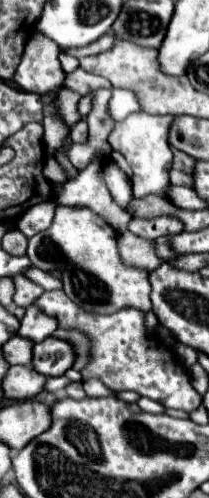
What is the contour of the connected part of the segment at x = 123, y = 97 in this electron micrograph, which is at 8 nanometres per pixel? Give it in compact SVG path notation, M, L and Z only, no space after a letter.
M113 90L113 96L111 96L109 108L107 108L109 118L113 122L121 122L129 112L135 112L135 110L139 110L139 106L137 106L137 100L135 100L135 96L131 92Z

